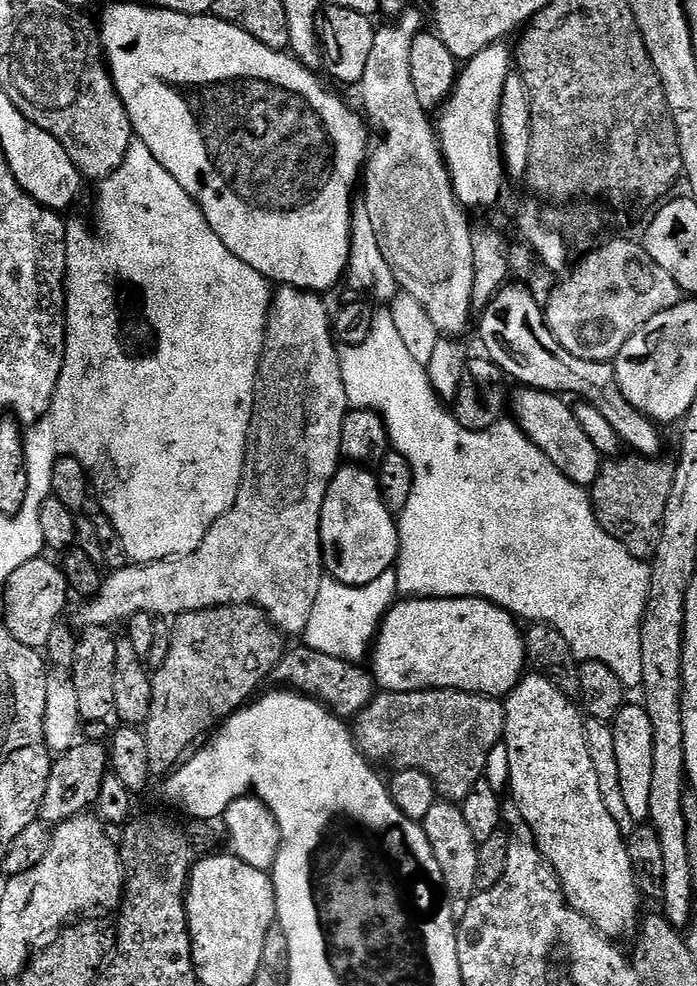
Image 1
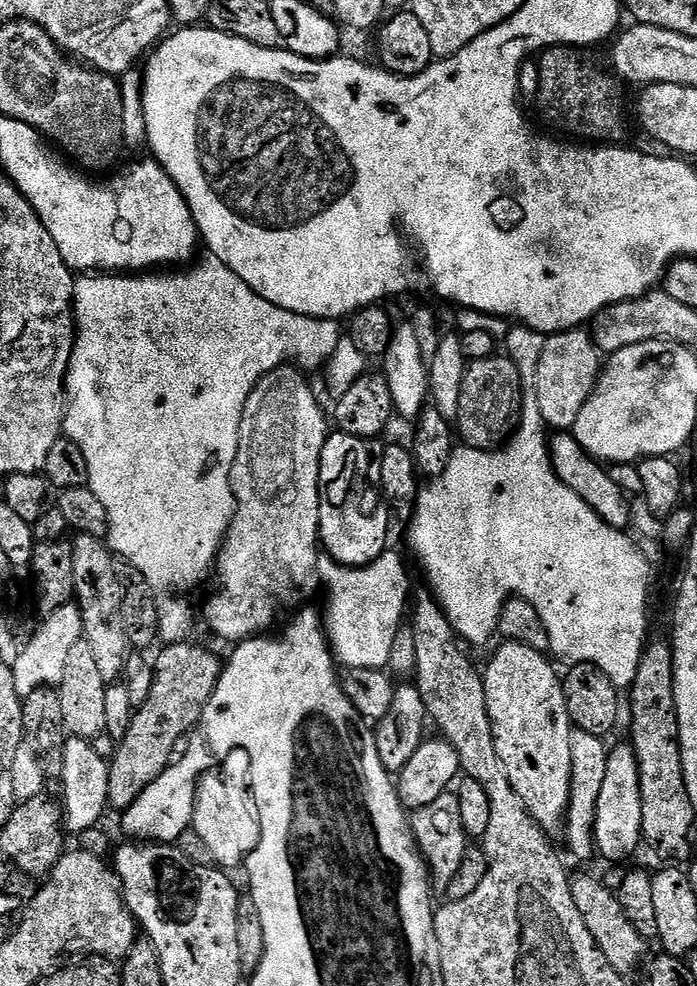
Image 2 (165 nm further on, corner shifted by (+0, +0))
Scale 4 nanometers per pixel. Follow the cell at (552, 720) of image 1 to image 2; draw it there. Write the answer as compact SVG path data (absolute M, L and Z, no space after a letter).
M508 640L492 656L488 669L482 675L486 686L488 713L492 719L492 733L510 770L510 782L514 790L527 806L536 823L549 834L565 831L566 817L572 802L572 734L574 725L568 713L568 703L562 683L561 673L556 673L557 665L545 653L521 640Z

